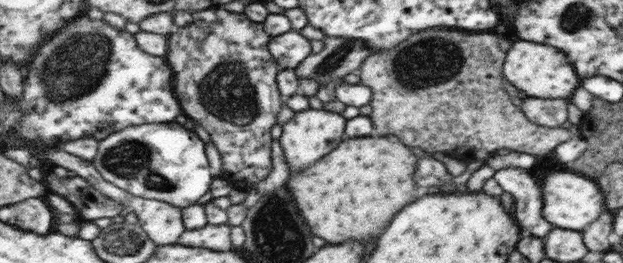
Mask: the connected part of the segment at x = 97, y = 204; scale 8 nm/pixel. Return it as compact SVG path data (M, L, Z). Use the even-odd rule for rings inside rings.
M53 172L44 179L50 192L68 200L73 209L86 221L95 218L112 218L118 215L124 206L98 192L79 176L58 178Z

